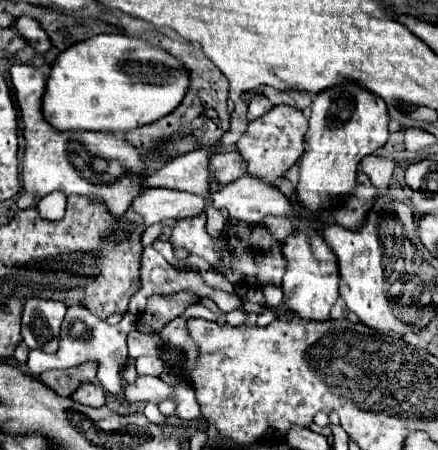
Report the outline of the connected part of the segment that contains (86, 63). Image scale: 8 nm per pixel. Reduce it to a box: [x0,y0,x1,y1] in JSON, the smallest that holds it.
[44,34,188,130]

